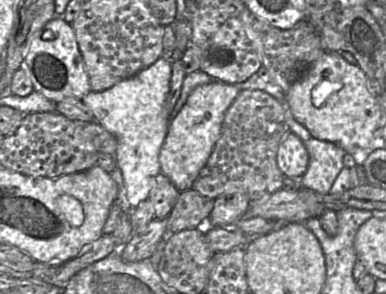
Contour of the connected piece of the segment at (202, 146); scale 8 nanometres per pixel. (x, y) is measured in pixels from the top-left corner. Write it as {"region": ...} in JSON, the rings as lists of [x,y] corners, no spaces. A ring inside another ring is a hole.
{"region":[[[220,80],[200,85],[190,93],[182,109],[170,122],[160,150],[160,172],[170,179],[179,192],[192,189],[220,138],[226,111],[239,92],[235,85]]]}

